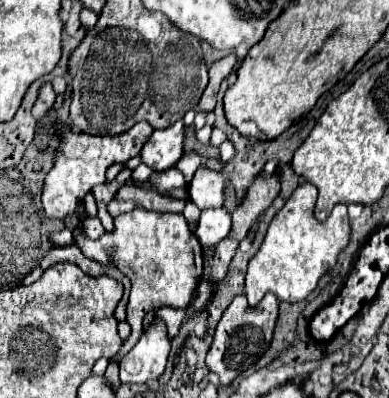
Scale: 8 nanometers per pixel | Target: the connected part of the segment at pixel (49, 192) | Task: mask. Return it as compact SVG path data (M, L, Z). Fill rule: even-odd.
M54 109L48 111L48 119L52 121L56 135L60 137L60 145L54 151L54 167L48 171L44 179L44 189L42 189L44 213L48 219L66 219L68 215L72 215L76 211L80 197L92 191L92 187L108 183L106 169L112 163L120 163L120 161L126 161L138 155L140 147L148 141L148 137L154 131L146 121L140 121L126 133L120 133L114 137L98 137L98 135L76 133L74 129L66 127Z

